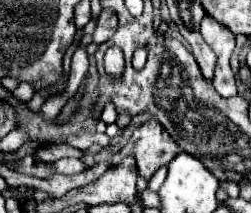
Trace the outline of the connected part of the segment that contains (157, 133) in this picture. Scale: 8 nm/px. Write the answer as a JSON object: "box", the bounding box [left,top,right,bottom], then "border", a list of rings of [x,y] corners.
{"box":[110,119,180,181],"border":[[[154,119],[154,121],[144,123],[138,129],[134,129],[130,141],[126,143],[126,147],[120,153],[116,153],[112,157],[110,165],[116,167],[124,157],[134,157],[138,175],[144,177],[146,181],[150,181],[150,177],[156,173],[156,169],[160,165],[170,163],[178,153],[180,153],[180,149],[176,147],[176,143],[172,143],[172,137]]]}

